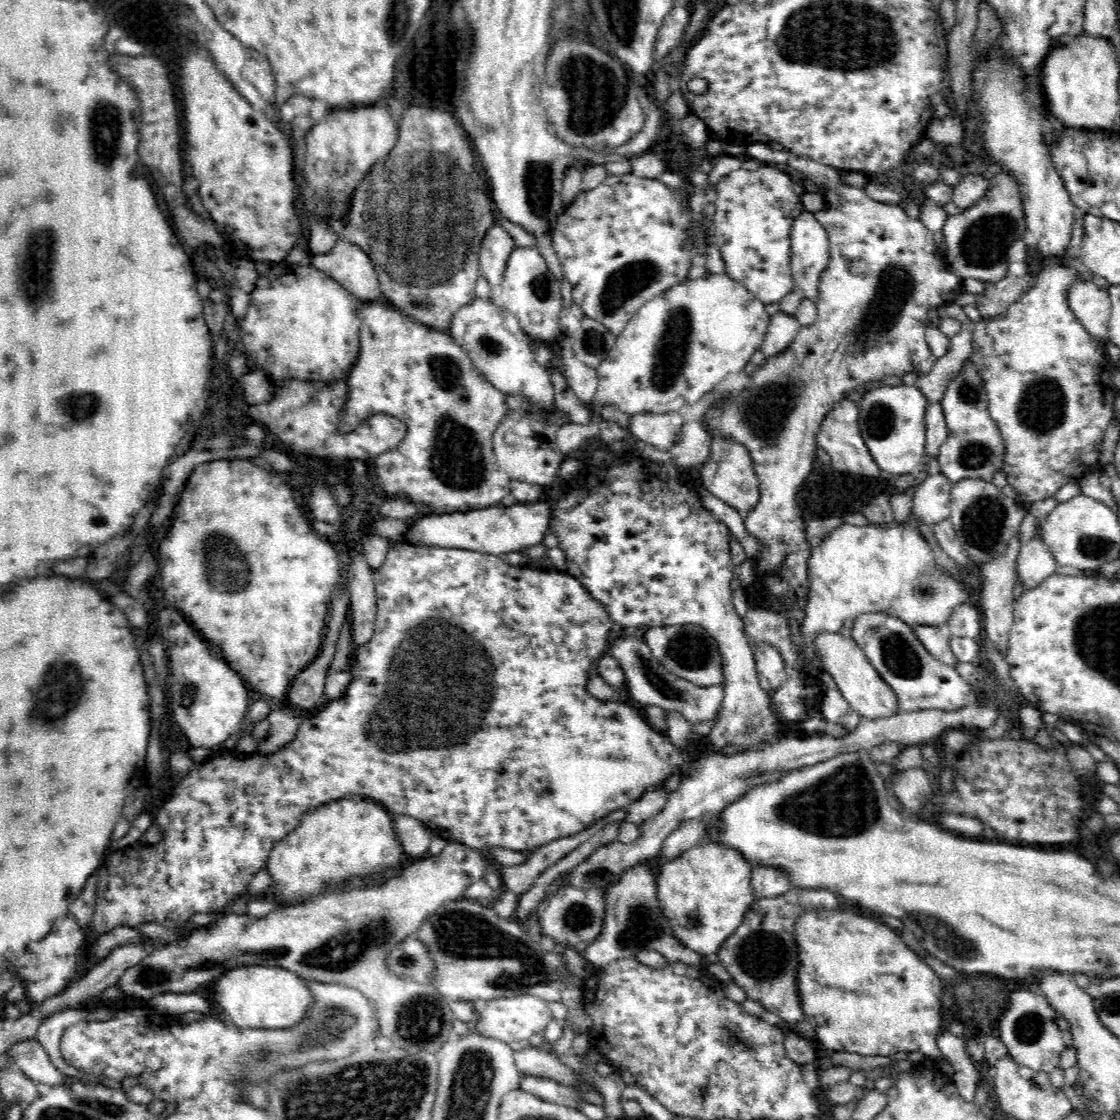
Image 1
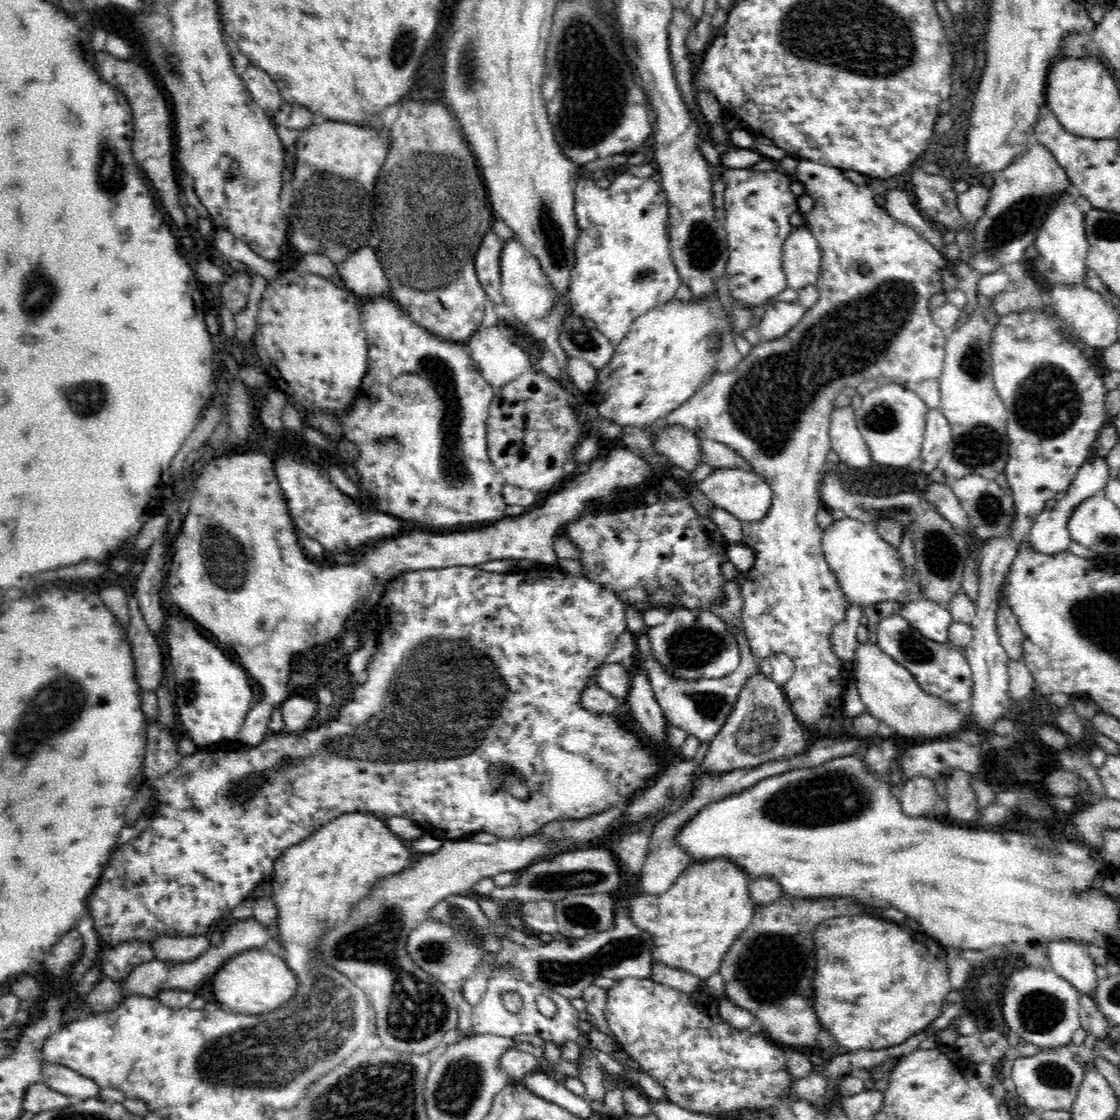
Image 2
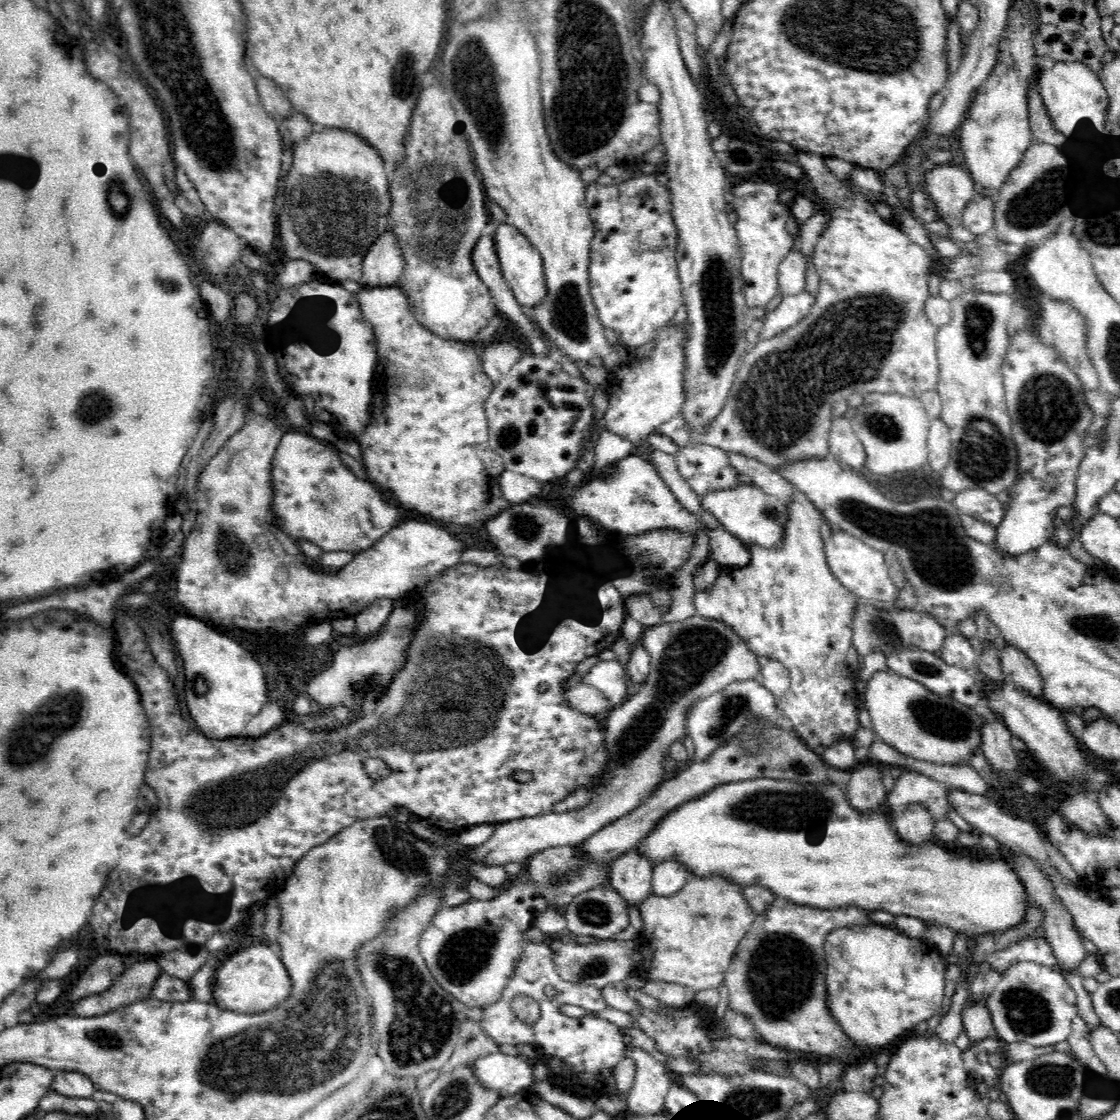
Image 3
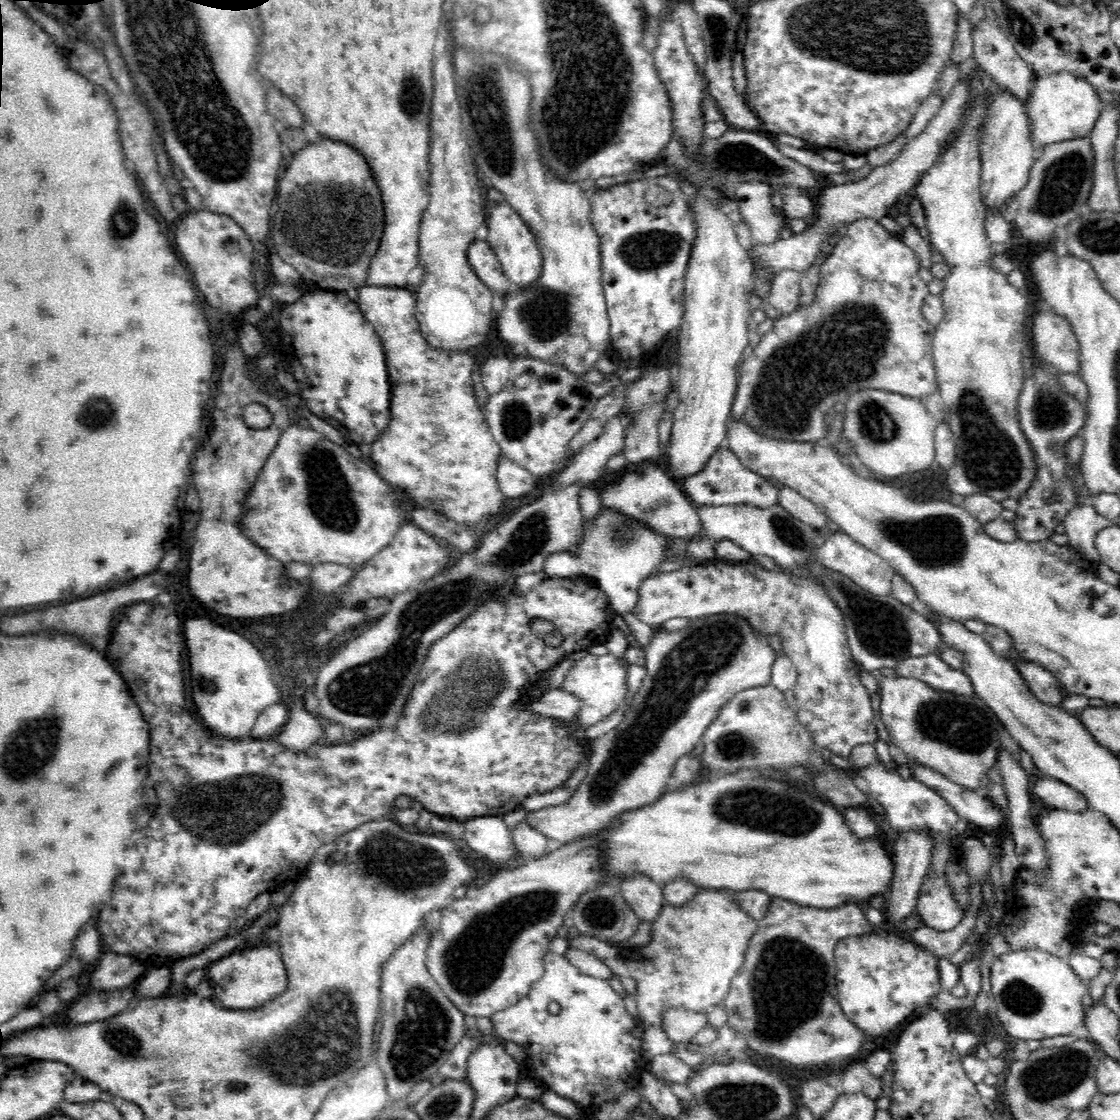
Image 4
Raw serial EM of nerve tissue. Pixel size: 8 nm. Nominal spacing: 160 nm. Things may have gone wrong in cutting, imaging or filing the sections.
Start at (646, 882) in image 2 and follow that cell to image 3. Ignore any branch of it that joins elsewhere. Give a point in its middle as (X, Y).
(668, 877)

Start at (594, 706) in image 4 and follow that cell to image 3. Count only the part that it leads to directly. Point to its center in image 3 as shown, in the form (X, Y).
(609, 677)

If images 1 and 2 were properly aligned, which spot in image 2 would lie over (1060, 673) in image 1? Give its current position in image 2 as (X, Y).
(1061, 657)

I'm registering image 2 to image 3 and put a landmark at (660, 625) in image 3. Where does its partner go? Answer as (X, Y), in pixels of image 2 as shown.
(664, 624)

